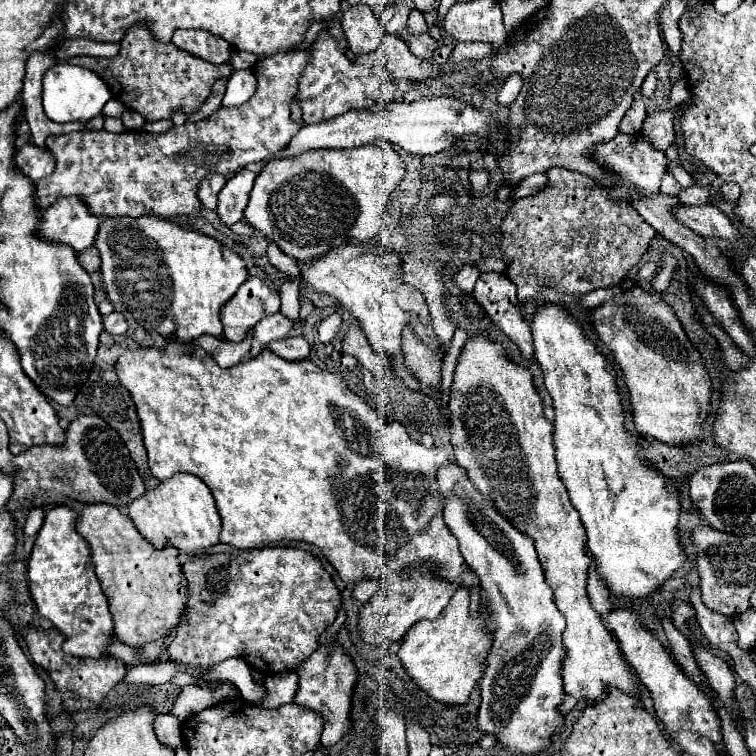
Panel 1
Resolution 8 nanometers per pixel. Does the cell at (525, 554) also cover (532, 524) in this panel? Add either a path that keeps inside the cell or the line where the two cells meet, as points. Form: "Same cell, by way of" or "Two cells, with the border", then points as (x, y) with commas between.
Two cells, with the border (496, 509), (520, 533), (527, 535), (527, 538), (533, 541), (545, 573), (546, 583), (550, 586)

